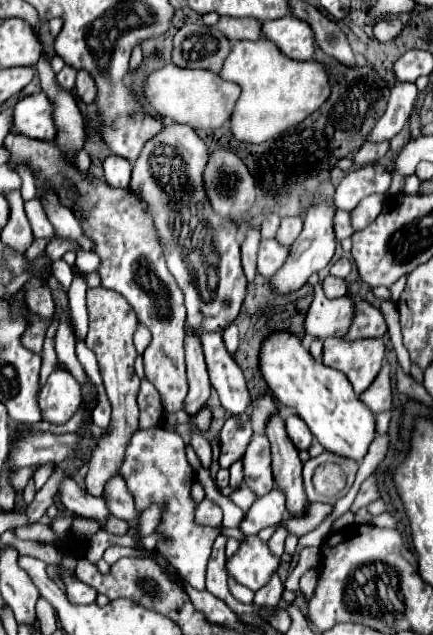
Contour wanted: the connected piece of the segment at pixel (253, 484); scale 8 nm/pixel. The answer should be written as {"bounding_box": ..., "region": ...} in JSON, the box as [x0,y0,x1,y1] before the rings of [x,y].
{"bounding_box":[243,435,273,497],"region":[[[253,435],[247,453],[243,457],[243,473],[245,485],[257,495],[263,497],[273,489],[271,475],[271,459],[269,459],[269,439],[265,435]]]}

